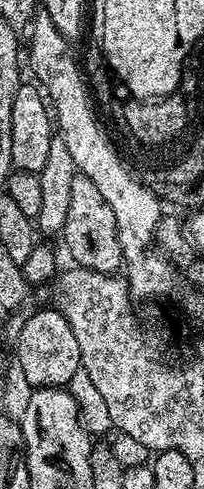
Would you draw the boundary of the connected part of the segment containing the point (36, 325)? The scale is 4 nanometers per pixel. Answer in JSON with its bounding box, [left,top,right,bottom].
[16,306,82,389]

